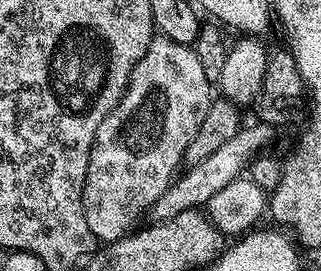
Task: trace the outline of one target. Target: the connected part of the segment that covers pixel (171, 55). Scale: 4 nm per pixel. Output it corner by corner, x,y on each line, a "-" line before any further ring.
160,35
152,39
149,50
145,50
132,71
118,106
101,122
89,154
83,209
85,222
89,222
89,230
93,230
96,241
114,242
122,236
130,236
140,227
139,219
154,209
167,187
176,179
179,163
182,165
186,161
190,143
197,138
201,122
205,122
205,113
213,99
211,88
213,92
212,81
205,78
205,70
201,70
201,62
197,62
194,47

